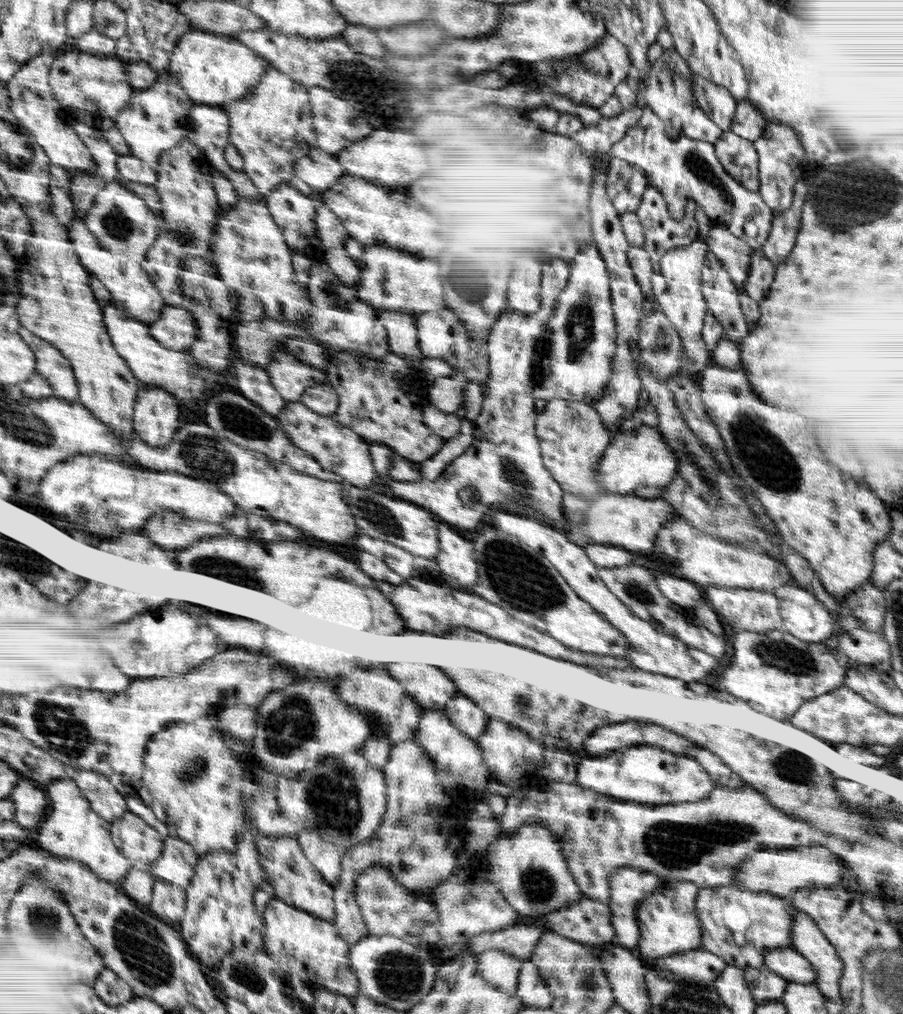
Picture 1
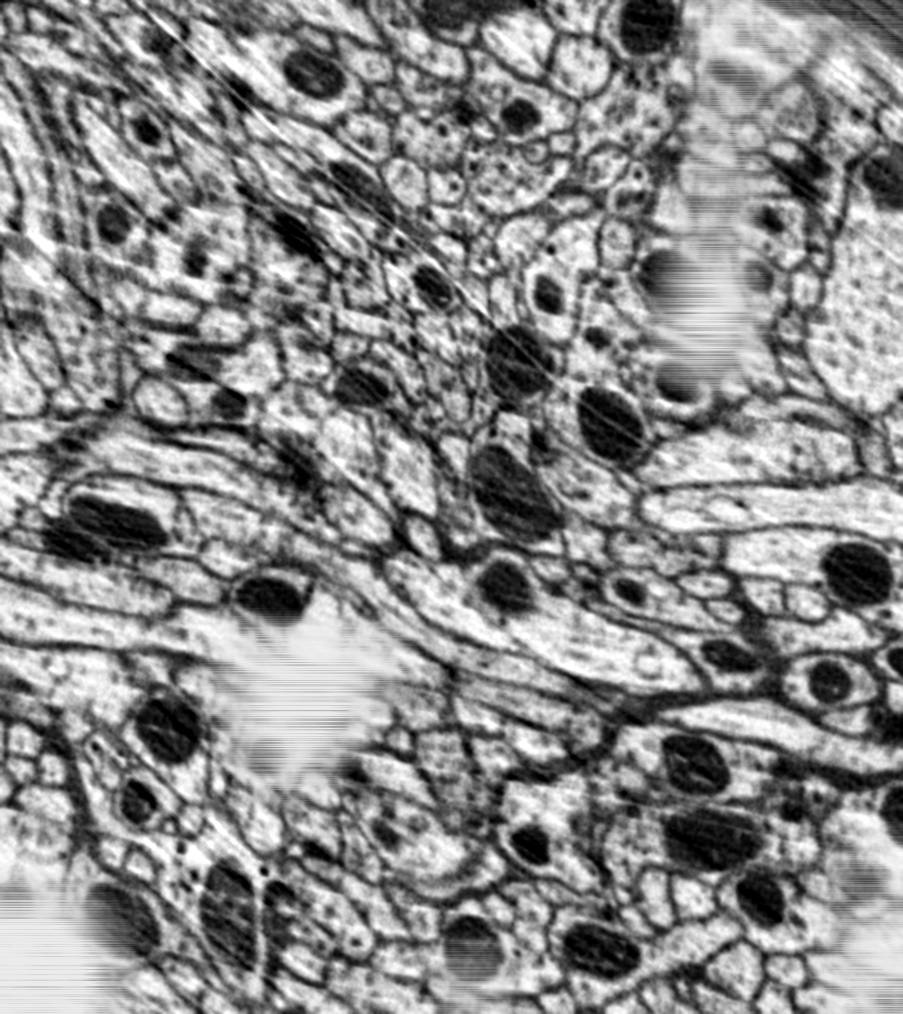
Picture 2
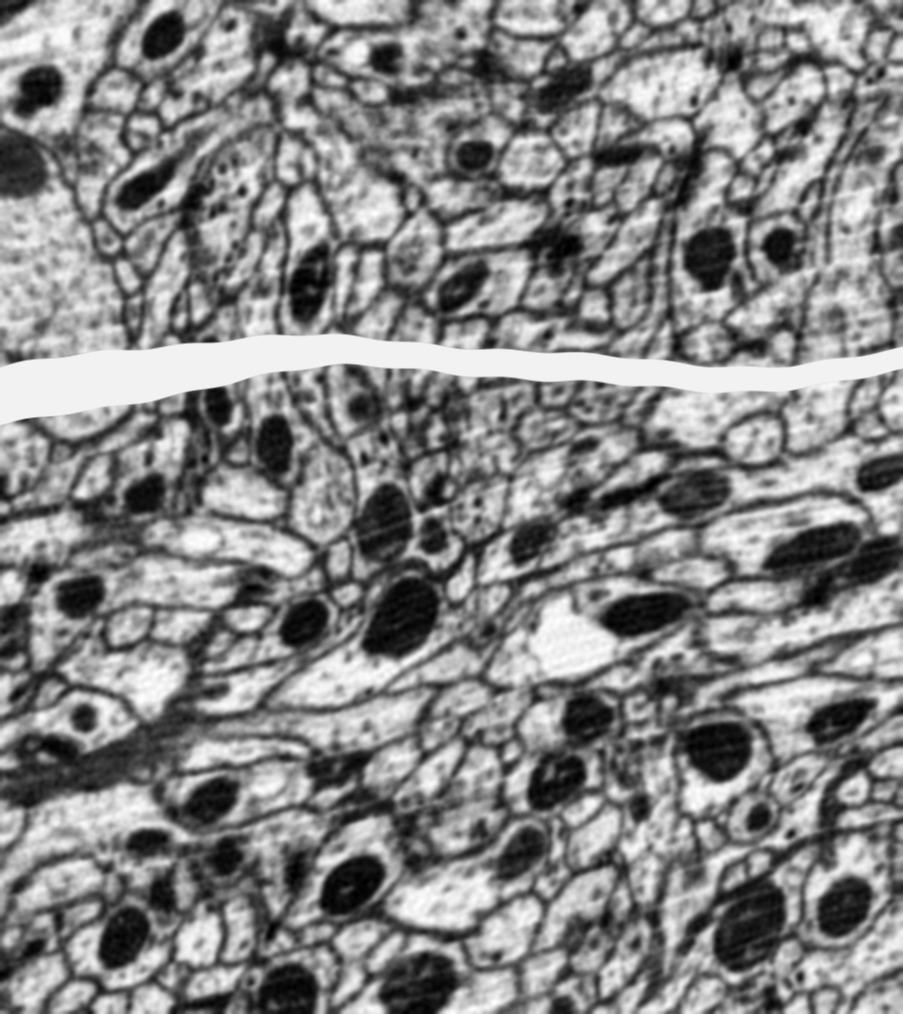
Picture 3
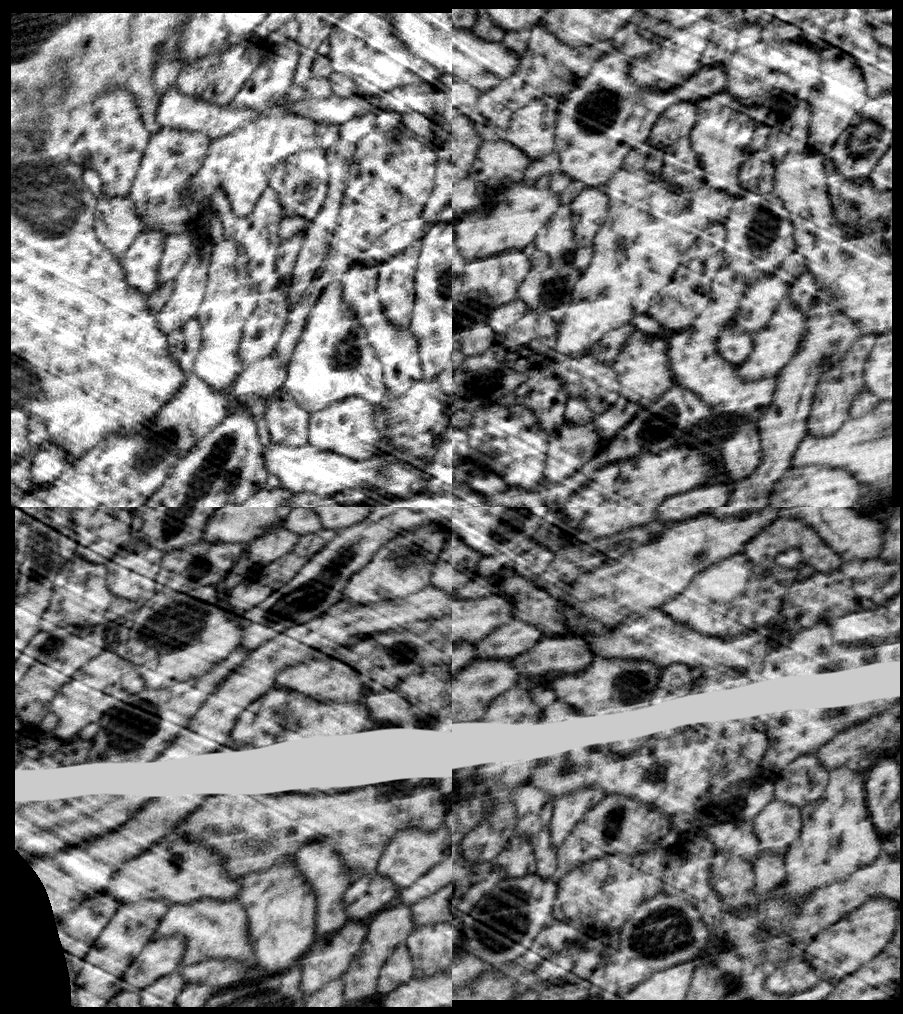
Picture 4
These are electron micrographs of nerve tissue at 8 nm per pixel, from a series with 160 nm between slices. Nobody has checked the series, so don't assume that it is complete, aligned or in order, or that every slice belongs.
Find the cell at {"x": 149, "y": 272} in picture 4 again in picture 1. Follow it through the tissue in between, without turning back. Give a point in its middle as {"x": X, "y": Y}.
{"x": 762, "y": 272}

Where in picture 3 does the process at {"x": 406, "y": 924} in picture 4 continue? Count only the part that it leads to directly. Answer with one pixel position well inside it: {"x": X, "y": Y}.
{"x": 287, "y": 996}

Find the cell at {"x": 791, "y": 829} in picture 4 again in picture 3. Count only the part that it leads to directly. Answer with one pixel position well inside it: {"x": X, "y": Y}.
{"x": 751, "y": 817}

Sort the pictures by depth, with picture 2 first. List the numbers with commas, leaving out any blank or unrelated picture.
2, 3, 1, 4

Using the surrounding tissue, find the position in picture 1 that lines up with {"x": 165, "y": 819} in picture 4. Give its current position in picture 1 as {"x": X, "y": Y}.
{"x": 759, "y": 823}

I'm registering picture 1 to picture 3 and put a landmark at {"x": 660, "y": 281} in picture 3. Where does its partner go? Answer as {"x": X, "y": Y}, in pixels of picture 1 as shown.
{"x": 235, "y": 265}

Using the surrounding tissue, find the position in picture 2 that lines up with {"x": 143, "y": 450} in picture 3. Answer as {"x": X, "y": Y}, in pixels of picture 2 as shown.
{"x": 787, "y": 429}

